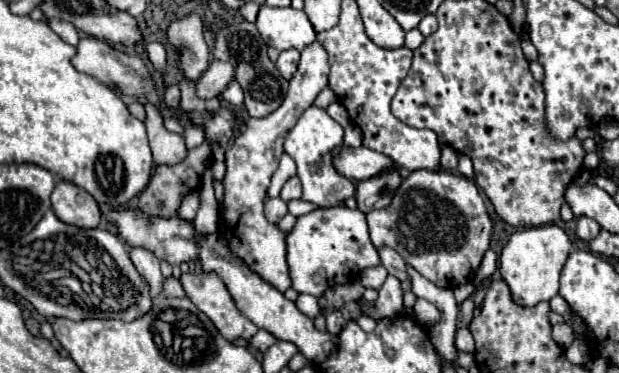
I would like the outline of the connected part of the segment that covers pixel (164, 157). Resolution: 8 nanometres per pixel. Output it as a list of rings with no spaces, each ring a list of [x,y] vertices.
[[[146,104],[146,130],[156,164],[178,164],[186,158],[184,136],[164,128],[164,122],[152,104]]]

